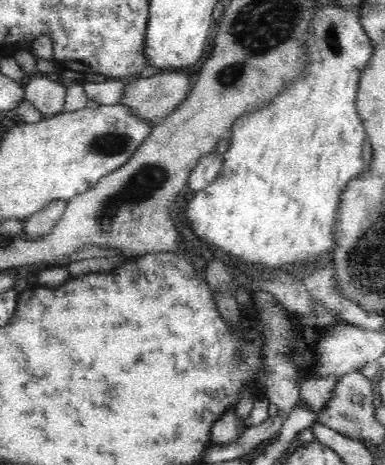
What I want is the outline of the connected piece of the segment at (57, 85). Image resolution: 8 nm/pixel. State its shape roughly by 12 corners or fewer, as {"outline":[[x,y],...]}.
{"outline":[[37,73],[24,83],[27,100],[44,116],[65,110],[66,83]]}

